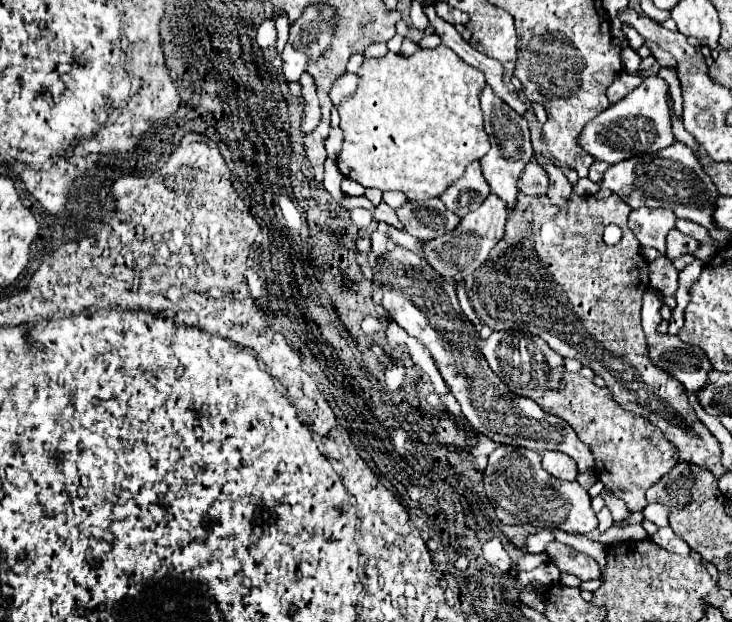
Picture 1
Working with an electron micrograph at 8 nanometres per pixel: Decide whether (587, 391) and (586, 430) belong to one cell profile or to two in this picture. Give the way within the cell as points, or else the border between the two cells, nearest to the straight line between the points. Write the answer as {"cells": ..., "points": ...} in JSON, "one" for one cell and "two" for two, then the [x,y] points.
{"cells":"one","points":[[588,411]]}

